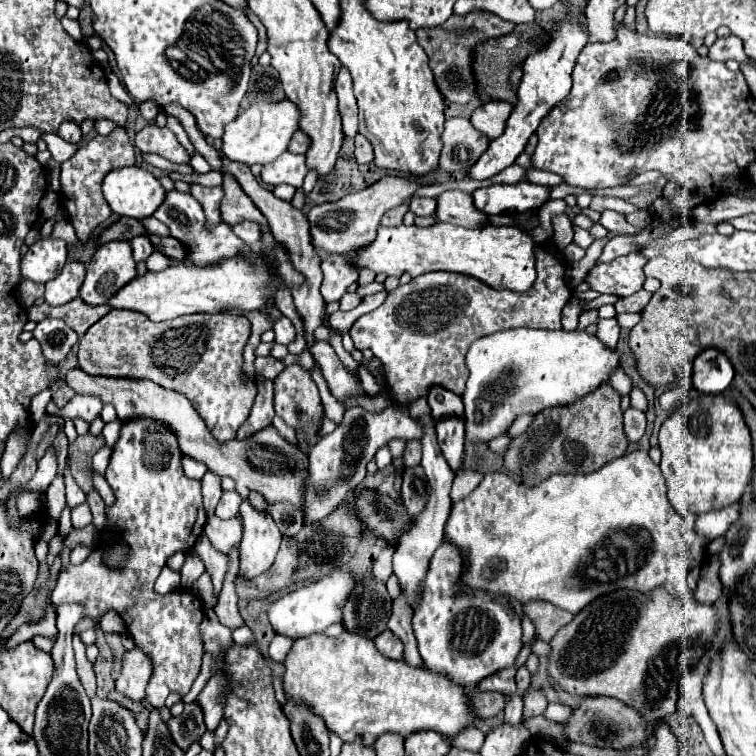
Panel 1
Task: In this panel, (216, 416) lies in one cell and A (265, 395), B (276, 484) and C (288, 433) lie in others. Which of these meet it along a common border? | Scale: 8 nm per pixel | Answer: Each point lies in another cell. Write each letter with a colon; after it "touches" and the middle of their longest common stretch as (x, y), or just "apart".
A: touches (250, 409)
B: touches (166, 389)
C: apart

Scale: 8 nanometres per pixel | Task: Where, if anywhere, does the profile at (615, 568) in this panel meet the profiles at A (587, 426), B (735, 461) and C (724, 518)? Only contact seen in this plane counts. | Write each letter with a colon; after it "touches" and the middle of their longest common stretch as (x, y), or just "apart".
A: touches (571, 473)
B: touches (666, 494)
C: touches (700, 535)

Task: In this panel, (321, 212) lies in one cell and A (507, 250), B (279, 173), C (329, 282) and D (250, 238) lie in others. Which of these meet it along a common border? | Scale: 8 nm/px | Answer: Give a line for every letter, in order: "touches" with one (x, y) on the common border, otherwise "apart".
A: touches (367, 245)
B: apart
C: touches (337, 253)
D: apart

